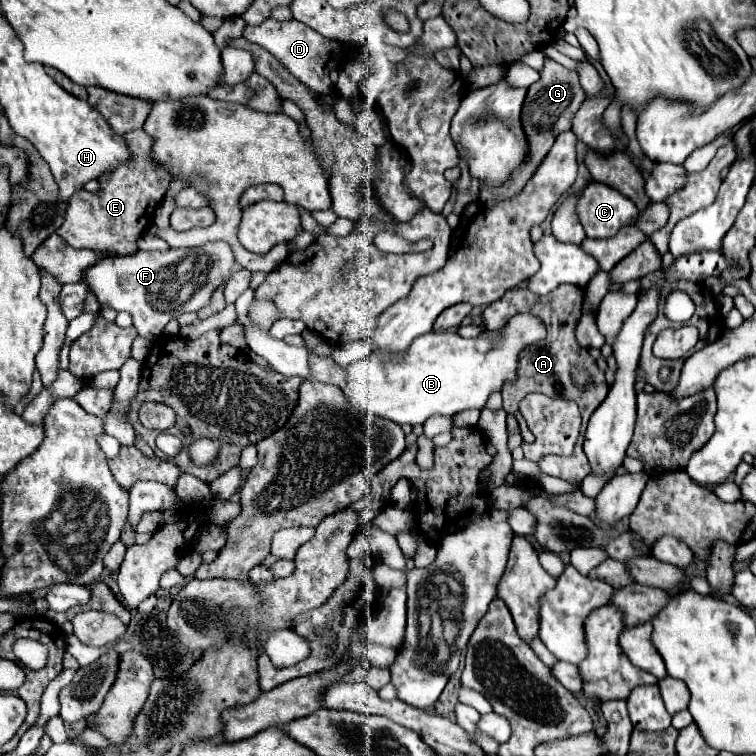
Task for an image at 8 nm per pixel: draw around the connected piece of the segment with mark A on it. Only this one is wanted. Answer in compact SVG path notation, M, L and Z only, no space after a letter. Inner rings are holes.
M562 284L560 288L552 290L548 296L536 296L532 294L528 288L512 288L508 290L500 300L492 302L484 312L482 312L482 326L490 332L494 330L500 330L504 324L508 324L508 320L516 314L532 314L536 318L540 318L546 326L546 338L540 342L540 344L532 344L528 348L524 348L524 354L520 354L520 360L518 360L518 372L516 372L516 378L506 382L504 388L502 388L502 398L504 398L504 410L508 414L514 412L514 416L518 418L518 424L520 424L520 432L522 432L522 438L524 442L531 443L535 440L533 434L530 434L528 426L526 426L526 420L524 416L520 416L520 410L518 410L518 404L520 400L530 394L530 392L542 392L546 396L560 396L560 398L570 398L578 404L580 412L582 412L582 434L586 430L586 424L588 424L588 418L592 416L592 412L600 406L600 402L606 398L608 394L608 384L606 384L606 378L604 378L604 372L598 368L598 364L594 362L594 358L588 354L586 348L578 348L576 344L576 338L574 338L574 322L578 320L578 312L580 312L580 306L582 306L582 290L578 286L572 286L572 284ZM572 366L582 366L586 368L588 372L592 372L592 378L594 378L594 384L590 384L584 392L580 392L574 384L572 384L572 378L570 378L570 368Z

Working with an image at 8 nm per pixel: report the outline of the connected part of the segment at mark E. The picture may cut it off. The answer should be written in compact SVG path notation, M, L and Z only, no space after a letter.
M134 130L124 134L124 140L130 150L130 160L126 164L118 164L112 172L104 172L104 176L96 178L100 184L98 192L80 190L76 192L66 208L64 224L58 234L78 250L92 250L98 254L134 254L138 250L138 238L152 224L156 198L162 198L170 186L168 174L162 172L156 164L148 160L150 152L150 136L142 130Z

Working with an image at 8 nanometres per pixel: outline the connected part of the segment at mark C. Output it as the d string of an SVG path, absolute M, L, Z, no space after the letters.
M590 182L578 198L576 212L578 212L580 224L584 226L588 238L608 238L608 236L614 236L622 226L632 224L636 220L638 208L636 208L636 204L632 204L632 200L628 200L624 194L610 188L608 184Z

